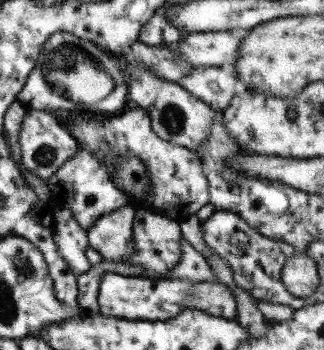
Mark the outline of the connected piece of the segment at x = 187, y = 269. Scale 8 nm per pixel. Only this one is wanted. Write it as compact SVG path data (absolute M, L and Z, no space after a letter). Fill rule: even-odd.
M181 238L183 256L178 266L164 279L189 278L195 282L218 282L205 258L185 238Z

